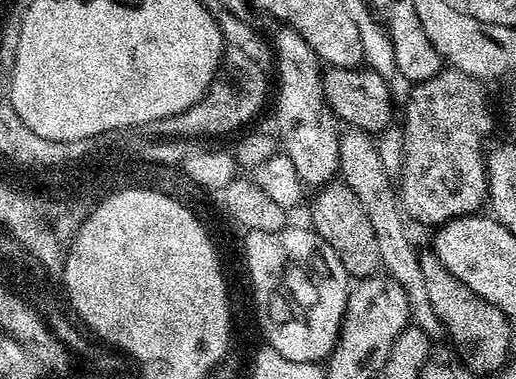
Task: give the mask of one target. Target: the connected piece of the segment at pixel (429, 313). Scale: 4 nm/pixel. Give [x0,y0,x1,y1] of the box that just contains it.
[339,132,442,340]

